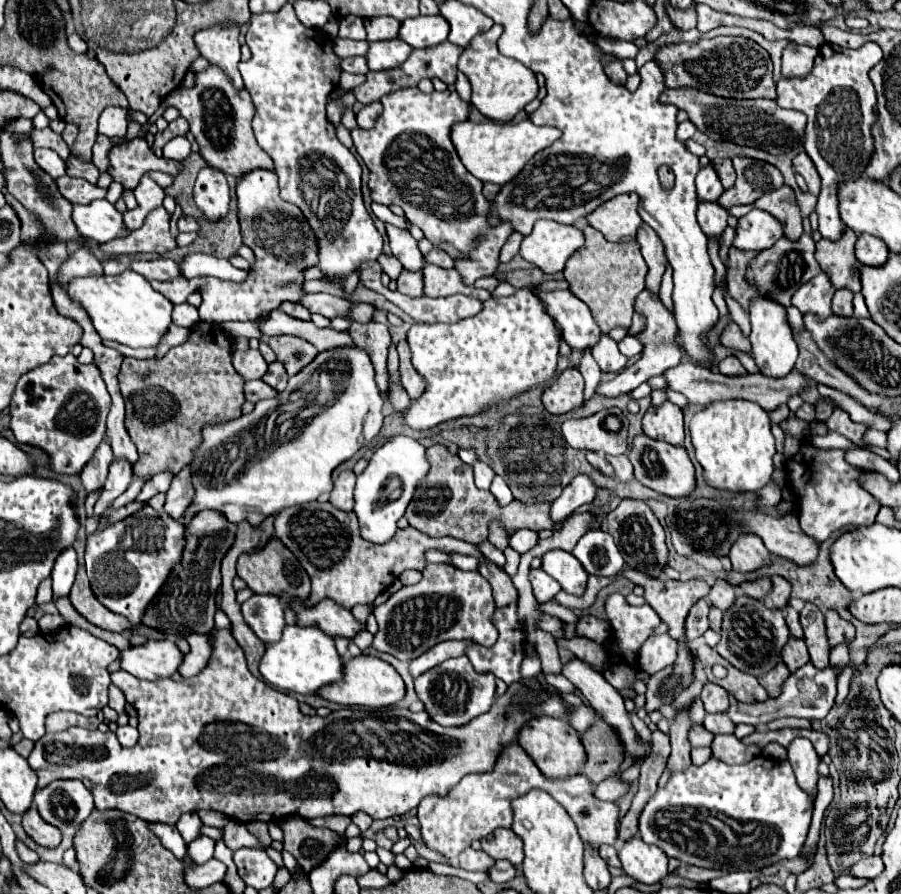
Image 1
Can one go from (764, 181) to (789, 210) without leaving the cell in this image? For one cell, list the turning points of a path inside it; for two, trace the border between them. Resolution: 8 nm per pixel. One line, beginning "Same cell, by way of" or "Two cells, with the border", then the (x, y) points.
Two cells, with the border (751, 206), (762, 195), (771, 193), (785, 184)

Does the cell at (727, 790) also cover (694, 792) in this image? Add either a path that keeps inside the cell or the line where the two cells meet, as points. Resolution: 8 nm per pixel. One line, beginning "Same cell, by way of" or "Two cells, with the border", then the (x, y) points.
Same cell, by way of (725, 803)

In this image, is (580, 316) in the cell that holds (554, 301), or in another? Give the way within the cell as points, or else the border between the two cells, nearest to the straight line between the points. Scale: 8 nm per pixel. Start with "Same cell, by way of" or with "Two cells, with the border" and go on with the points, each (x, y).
Same cell, by way of (583, 312)

